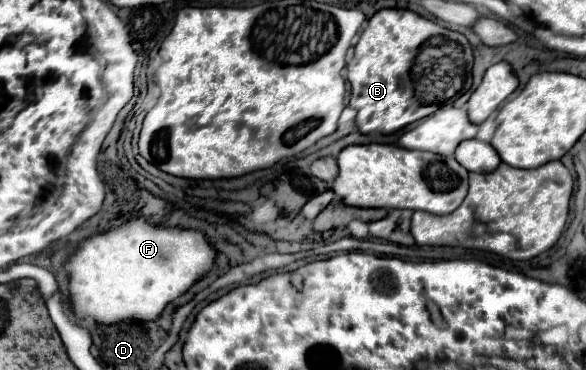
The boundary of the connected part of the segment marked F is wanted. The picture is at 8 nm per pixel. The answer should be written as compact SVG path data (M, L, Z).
M144 218L128 220L120 228L108 230L106 234L98 234L80 242L80 248L74 252L66 266L70 276L70 302L78 316L88 314L100 324L114 324L120 320L156 320L168 302L184 294L204 272L210 270L214 258L216 250L212 250L204 234L196 230L164 228L148 224Z

